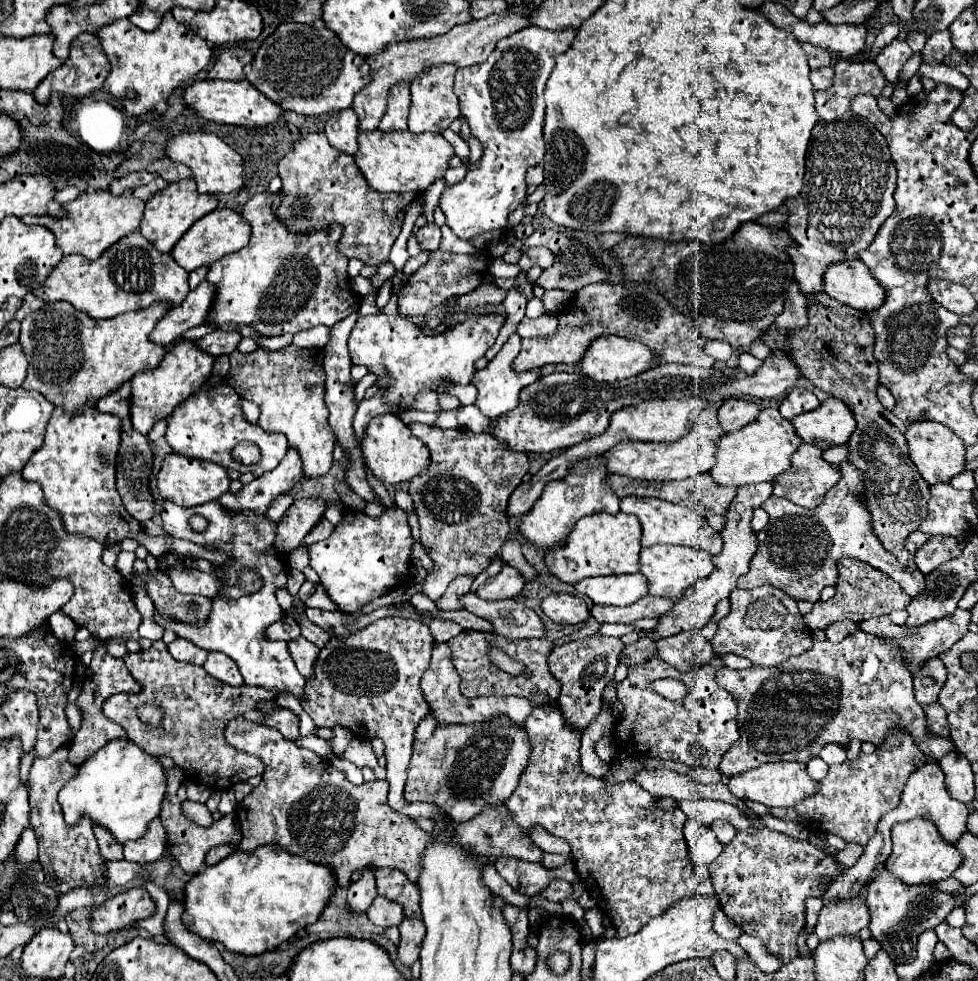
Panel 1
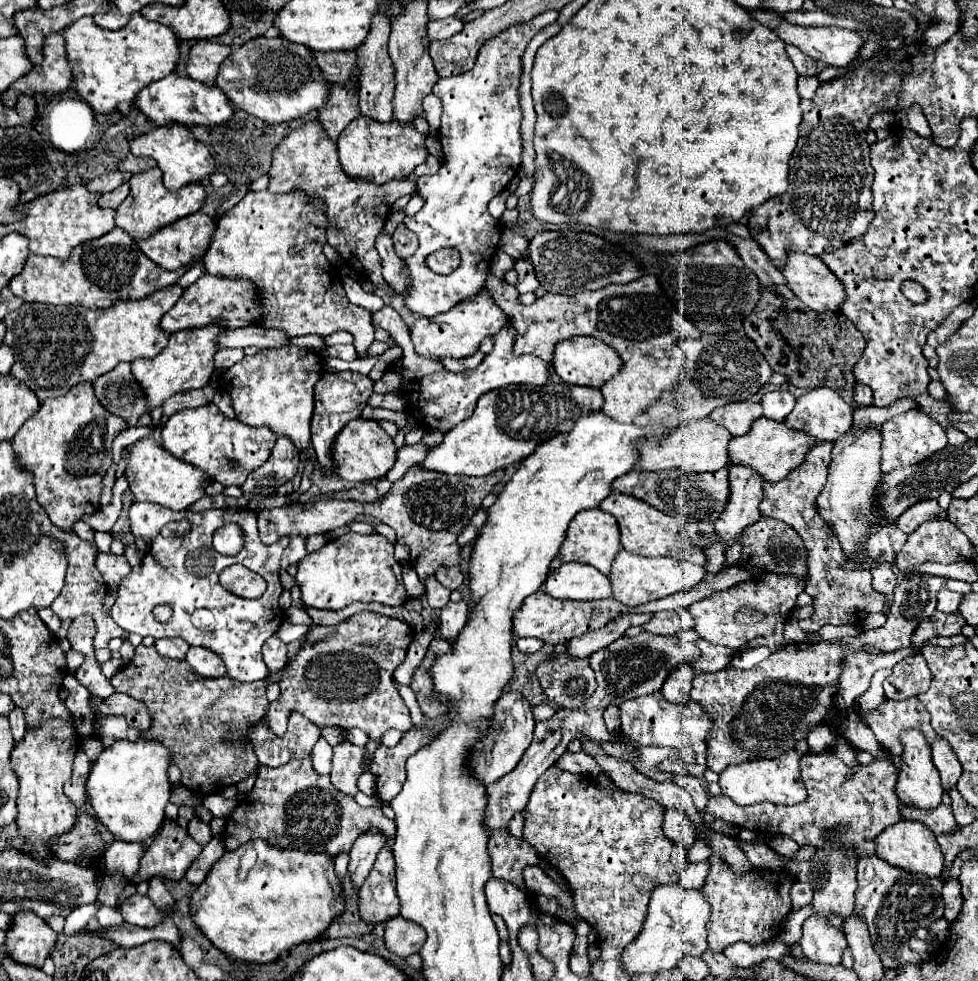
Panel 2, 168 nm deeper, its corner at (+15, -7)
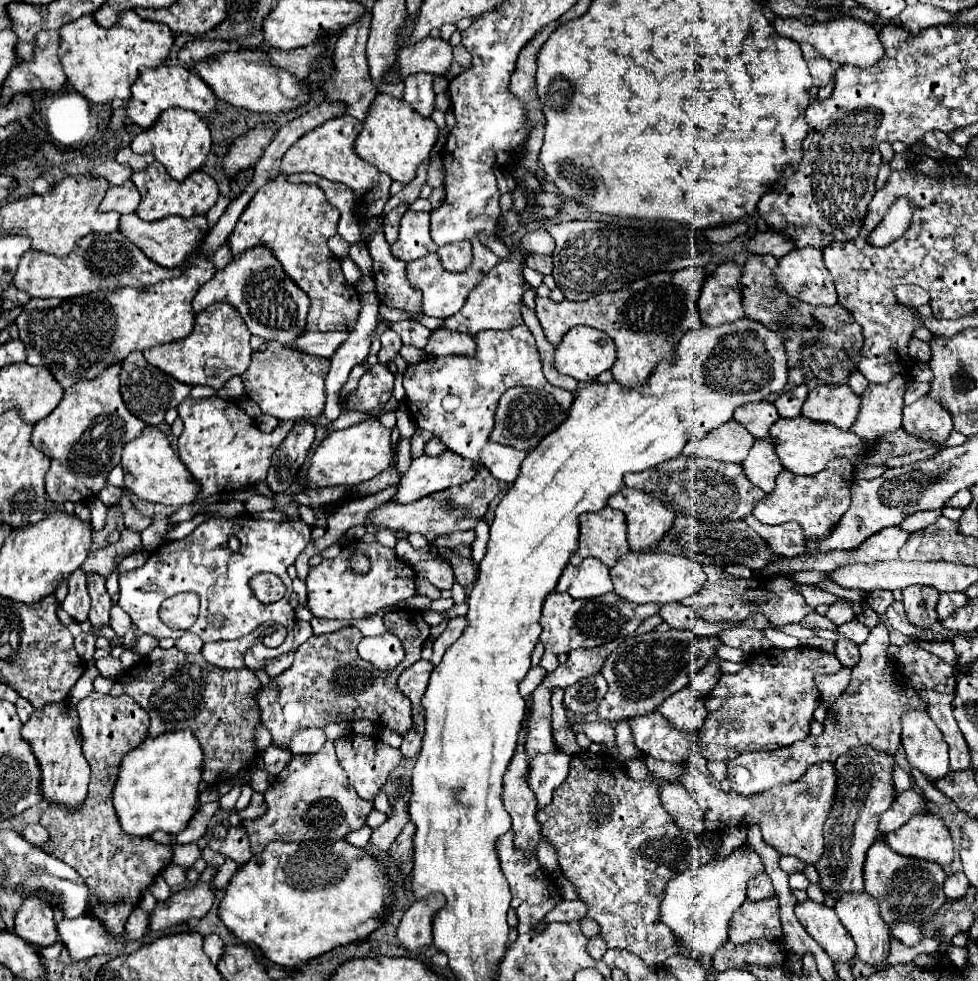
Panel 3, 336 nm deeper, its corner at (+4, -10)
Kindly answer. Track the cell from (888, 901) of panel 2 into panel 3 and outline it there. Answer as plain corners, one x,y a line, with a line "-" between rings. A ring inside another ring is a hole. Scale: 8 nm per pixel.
876,841
868,849
864,863
864,889
874,899
880,899
880,917
888,925
898,921
922,925
930,921
932,913
938,913
938,909
946,903
944,879
946,873
940,865
922,863
922,859
902,857
882,841

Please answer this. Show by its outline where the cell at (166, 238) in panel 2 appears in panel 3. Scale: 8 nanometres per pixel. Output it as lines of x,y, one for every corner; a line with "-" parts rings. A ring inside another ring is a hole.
126,215
120,219
120,231
124,235
128,235
128,239
132,243
136,243
144,255
148,255
148,259
152,259
154,263
162,265
162,267
180,267
186,257
196,251
196,247
204,241
204,237
208,235
210,231
210,225
206,221
206,217
198,215
198,217
168,217
168,219
162,219
162,221
156,221
156,223
146,223
142,221
138,215

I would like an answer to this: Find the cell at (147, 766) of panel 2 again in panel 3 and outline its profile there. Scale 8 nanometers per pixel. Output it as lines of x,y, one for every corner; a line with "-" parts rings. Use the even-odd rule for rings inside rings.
170,731
156,739
144,739
138,747
128,751
120,763
118,781
112,791
114,809
118,815
118,821
124,829
124,833
134,837
148,837
154,831
164,831
170,835
176,835
184,831
188,825
188,819
194,815
194,803
198,801
198,783
202,775
202,749
192,735
192,731

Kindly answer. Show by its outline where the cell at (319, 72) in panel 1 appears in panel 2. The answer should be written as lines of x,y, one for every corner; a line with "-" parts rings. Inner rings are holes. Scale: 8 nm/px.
259,36
231,52
221,62
215,86
223,90
233,106
271,124
301,118
307,112
321,108
329,98
329,82
323,80
321,70
315,66
311,50
281,36

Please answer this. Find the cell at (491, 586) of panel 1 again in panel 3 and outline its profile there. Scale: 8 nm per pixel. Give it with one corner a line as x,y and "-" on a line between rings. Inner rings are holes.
460,615
460,617
454,617
454,619
450,619
448,621
448,627
442,631
442,635
434,641
434,647
432,647
432,663
434,665
438,665
440,663
440,659
444,657
444,653
446,653
446,649
452,645
452,643
456,643
460,637
462,637
462,633
464,633
464,629
468,627
468,619
464,617
464,615

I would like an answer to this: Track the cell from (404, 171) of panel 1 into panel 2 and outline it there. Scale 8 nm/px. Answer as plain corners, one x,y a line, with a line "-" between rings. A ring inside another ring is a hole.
357,116
337,138
339,162
353,178
373,180
375,184
383,184
389,180
401,180
409,176
415,166
423,164
427,158
425,136
413,124
397,124
397,120
389,120
385,124
377,120
369,120
367,116

